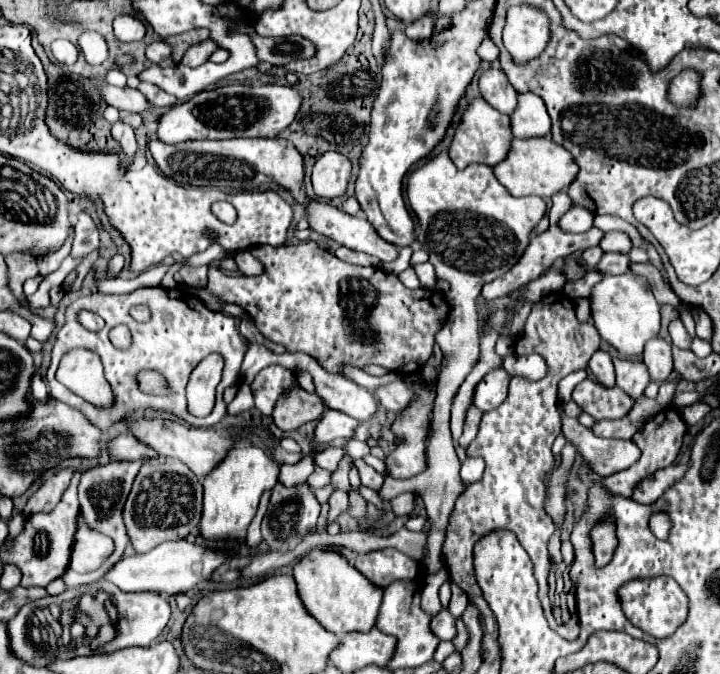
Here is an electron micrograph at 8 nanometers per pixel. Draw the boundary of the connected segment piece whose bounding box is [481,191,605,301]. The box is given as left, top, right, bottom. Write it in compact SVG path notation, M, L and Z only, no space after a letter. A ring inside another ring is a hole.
M565 191L553 195L551 201L553 201L553 203L551 203L551 209L549 209L549 217L551 217L551 227L549 227L549 231L545 231L543 235L537 235L537 237L531 237L531 243L529 243L527 251L523 253L523 257L519 259L519 263L517 263L507 275L503 275L503 277L499 277L499 279L495 279L495 281L491 281L491 283L487 283L487 285L483 287L483 293L481 293L481 295L483 295L485 299L491 299L491 301L493 301L493 299L505 297L505 295L509 295L509 293L517 293L517 289L521 289L521 285L527 285L529 281L533 281L533 277L541 277L541 273L545 273L545 269L551 269L553 263L559 261L561 257L567 257L567 255L571 255L571 253L575 253L575 251L583 251L583 249L587 249L587 247L599 245L599 241L603 239L605 233L603 233L601 229L597 229L597 227L589 229L589 231L583 233L583 235L567 235L567 233L563 233L563 231L559 229L559 219L567 213L567 207L571 205L571 201L569 201L569 197L567 197Z

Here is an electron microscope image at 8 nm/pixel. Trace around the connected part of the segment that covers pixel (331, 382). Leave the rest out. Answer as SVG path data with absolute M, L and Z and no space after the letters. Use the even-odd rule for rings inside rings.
M309 357L309 373L313 375L317 395L325 401L329 409L343 411L357 421L371 421L377 413L377 399L367 389L359 387L343 375L331 375L319 367L315 359Z

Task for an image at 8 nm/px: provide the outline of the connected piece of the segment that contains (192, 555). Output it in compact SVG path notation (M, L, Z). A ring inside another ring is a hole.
M165 541L157 549L145 553L145 555L131 555L119 559L105 575L103 579L117 585L125 593L139 593L139 591L155 591L165 595L179 595L191 591L195 585L209 579L209 575L227 561L227 555L223 551L211 551L197 543L189 541Z

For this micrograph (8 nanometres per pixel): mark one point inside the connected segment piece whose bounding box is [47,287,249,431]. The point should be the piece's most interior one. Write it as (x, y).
(182, 330)

